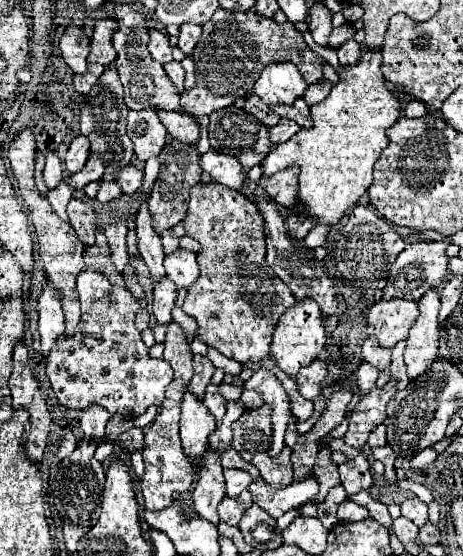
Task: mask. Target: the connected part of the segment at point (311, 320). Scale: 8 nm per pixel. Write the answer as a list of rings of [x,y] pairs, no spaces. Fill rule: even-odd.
[[[306,298],[296,302],[294,308],[288,308],[284,316],[278,320],[272,334],[270,356],[278,362],[282,372],[290,374],[290,370],[300,370],[302,366],[316,360],[318,354],[324,350],[324,344],[326,344],[326,334],[324,334],[324,320],[320,308],[312,298]]]

